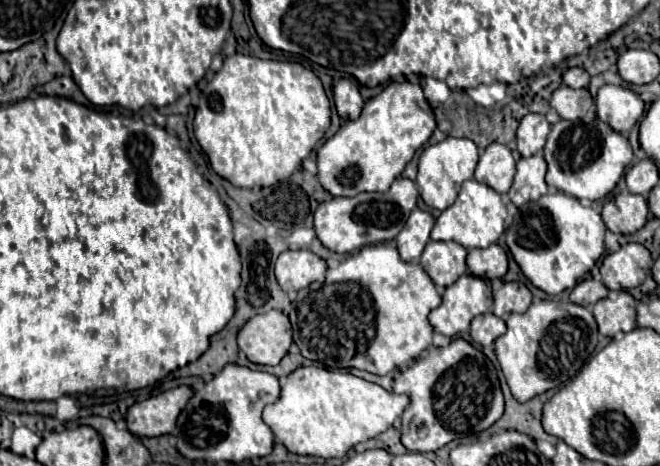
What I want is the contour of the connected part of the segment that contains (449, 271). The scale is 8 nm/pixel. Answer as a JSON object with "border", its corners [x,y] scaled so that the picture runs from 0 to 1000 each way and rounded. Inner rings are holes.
{"border":[[[652,515],[636,549],[636,567],[664,622],[670,622],[706,584],[706,545],[706,532],[694,519]]]}

